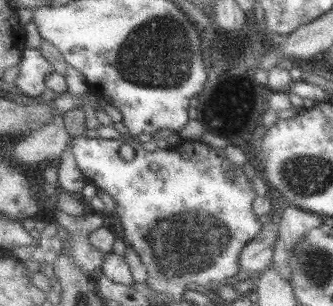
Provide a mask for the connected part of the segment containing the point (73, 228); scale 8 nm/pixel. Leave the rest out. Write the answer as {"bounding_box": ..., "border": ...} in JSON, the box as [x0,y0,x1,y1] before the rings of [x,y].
{"bounding_box":[53,205,111,274],"border":[[[58,205],[54,206],[53,216],[67,230],[70,237],[72,250],[70,253],[87,274],[92,274],[97,268],[105,266],[107,252],[99,250],[93,244],[91,233],[103,227],[104,216],[108,214],[111,213],[104,211],[103,213],[71,216],[63,212]]]}

